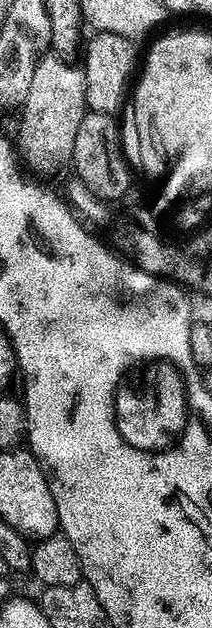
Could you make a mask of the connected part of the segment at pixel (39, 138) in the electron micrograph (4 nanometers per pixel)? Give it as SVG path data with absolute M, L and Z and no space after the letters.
M46 52L38 61L35 76L32 77L30 91L23 99L25 111L21 114L21 138L37 154L45 158L68 159L75 145L75 136L78 135L79 124L87 113L85 105L85 71L80 65L72 66L64 62L62 55L57 52Z

